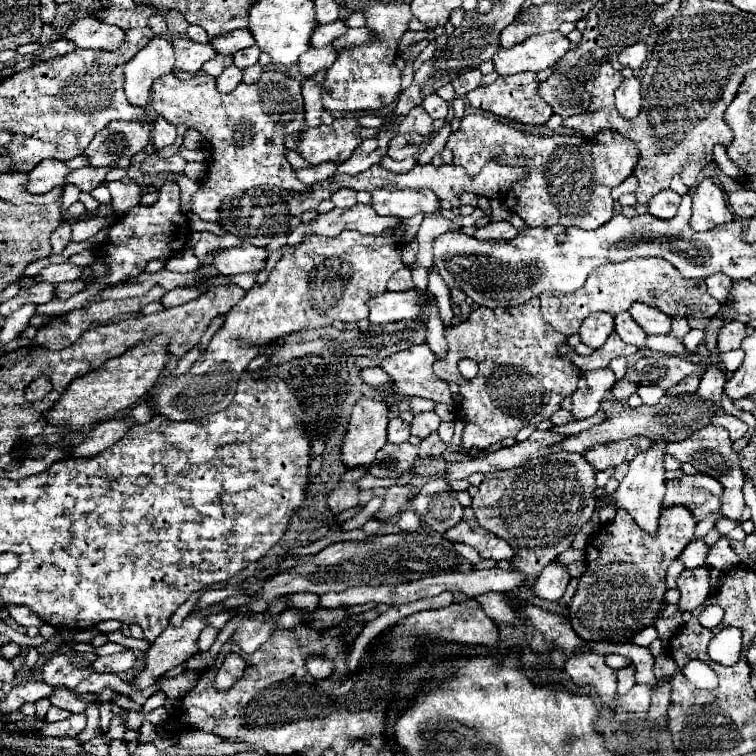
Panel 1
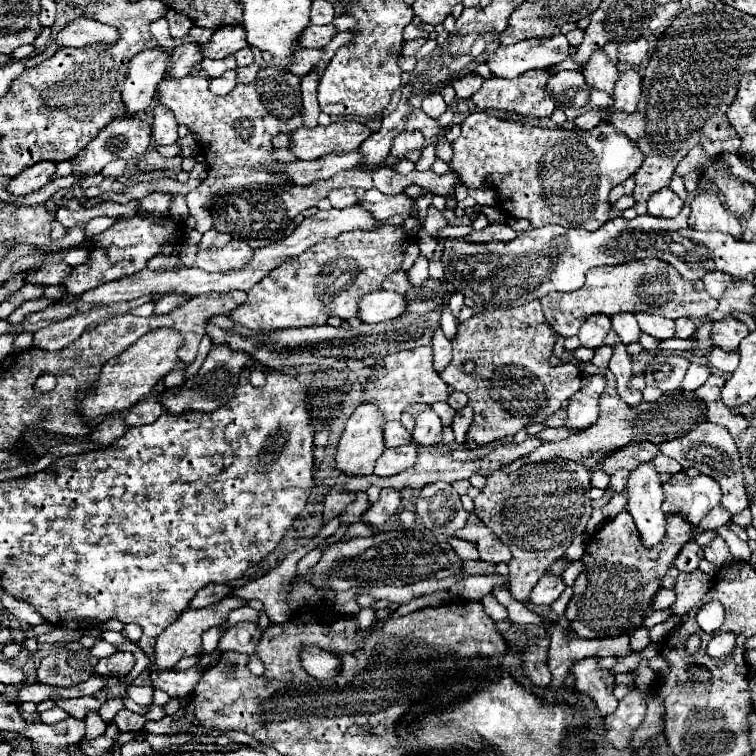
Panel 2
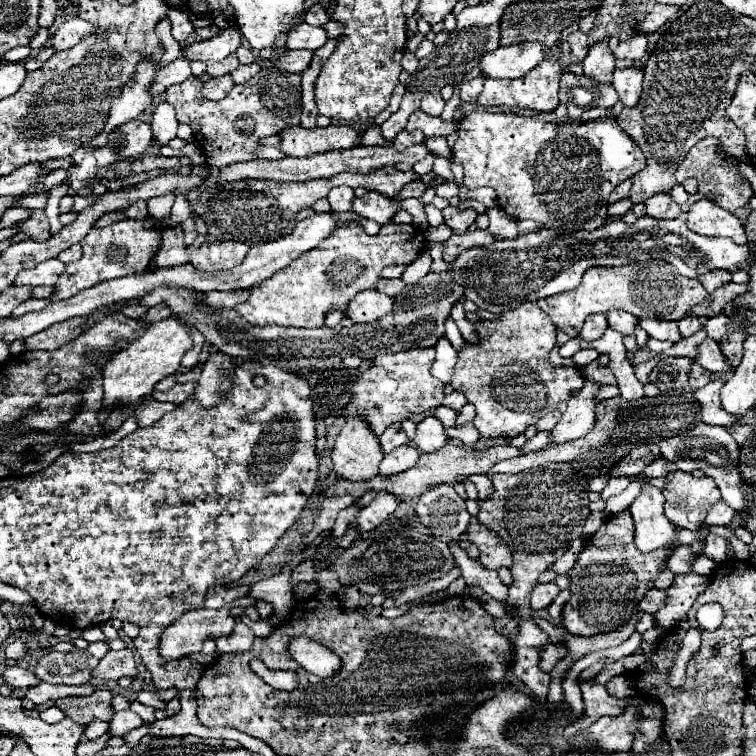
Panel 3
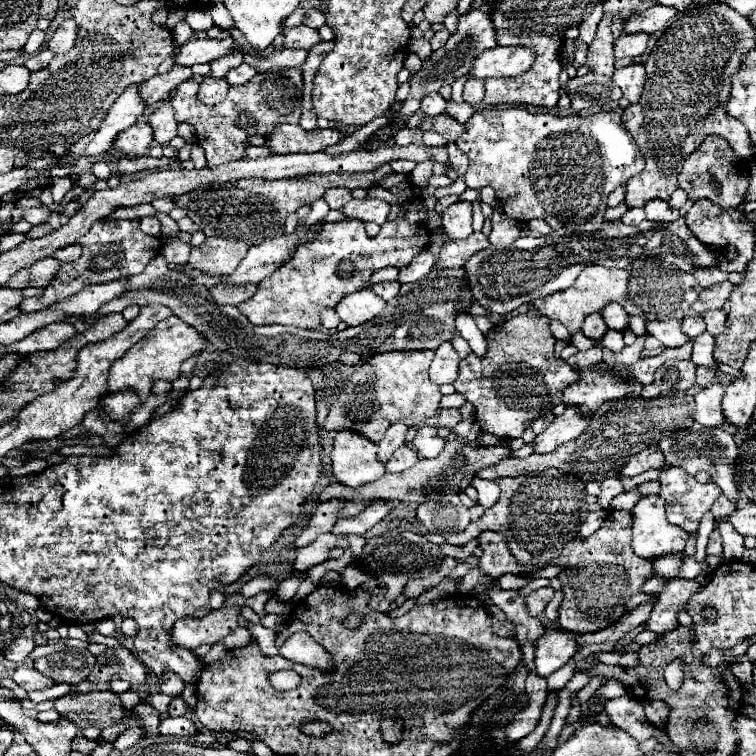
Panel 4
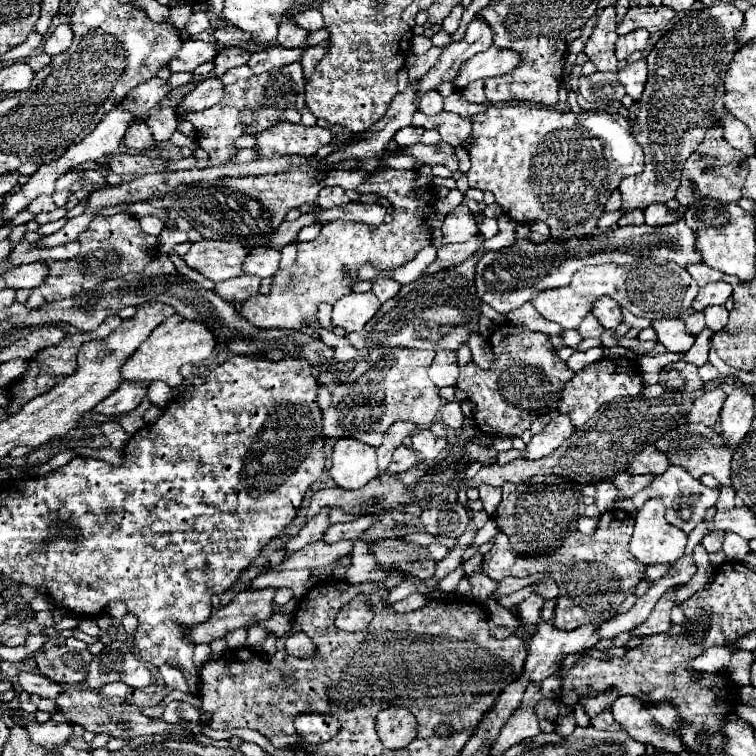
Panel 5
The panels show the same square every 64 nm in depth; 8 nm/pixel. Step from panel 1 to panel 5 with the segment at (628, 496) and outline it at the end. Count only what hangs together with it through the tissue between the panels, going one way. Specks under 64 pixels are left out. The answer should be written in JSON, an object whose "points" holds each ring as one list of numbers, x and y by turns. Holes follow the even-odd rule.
{"points":[[660,498,646,500,644,506,636,512,636,524,634,524,632,540,630,540,630,552,646,566,658,564,658,562,672,564,684,554,684,546,686,546,686,534,666,522,664,504,660,502]]}

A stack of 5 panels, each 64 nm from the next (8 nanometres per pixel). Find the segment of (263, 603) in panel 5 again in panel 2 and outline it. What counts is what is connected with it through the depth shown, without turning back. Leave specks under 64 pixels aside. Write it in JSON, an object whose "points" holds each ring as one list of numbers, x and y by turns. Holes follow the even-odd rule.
{"points":[[224,598,220,600,218,604,210,604,206,608,198,608,198,610,186,610,184,614,180,614,180,618,170,624,164,634,160,634,160,638,156,640,156,646,154,646,154,666,156,670,164,672,164,670,172,670,178,660,186,658,186,656,198,656,202,652,202,642,200,642,200,636,202,632,206,632,208,628,212,626,224,626,226,618,228,618,228,612,236,606,242,606,244,602,240,602,238,598]]}

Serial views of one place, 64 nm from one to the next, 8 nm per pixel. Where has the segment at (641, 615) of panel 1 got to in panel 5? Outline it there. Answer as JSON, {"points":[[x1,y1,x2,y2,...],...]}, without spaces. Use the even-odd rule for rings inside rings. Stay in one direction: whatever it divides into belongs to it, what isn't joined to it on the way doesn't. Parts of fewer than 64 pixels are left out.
{"points":[[610,510,602,514,594,534,586,536,580,532,572,532,554,554,538,558,518,556,510,548,506,534,498,532,492,540,492,550,484,554,482,572,498,582,504,576,528,576,548,570,560,588,554,626,560,630,576,630,578,626,586,624,602,624,618,614,620,604,626,600,628,594,636,592,636,584,644,578,646,566,642,562,636,562,636,558,628,550,632,528,632,514,624,510]]}

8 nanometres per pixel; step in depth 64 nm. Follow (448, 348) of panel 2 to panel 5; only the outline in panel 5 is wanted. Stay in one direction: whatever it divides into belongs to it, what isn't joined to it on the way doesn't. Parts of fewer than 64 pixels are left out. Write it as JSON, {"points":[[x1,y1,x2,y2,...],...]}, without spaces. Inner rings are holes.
{"points":[[438,350,436,358,428,370,430,380,442,388,442,386,454,386,458,378,458,364,456,364,456,352,454,350]]}

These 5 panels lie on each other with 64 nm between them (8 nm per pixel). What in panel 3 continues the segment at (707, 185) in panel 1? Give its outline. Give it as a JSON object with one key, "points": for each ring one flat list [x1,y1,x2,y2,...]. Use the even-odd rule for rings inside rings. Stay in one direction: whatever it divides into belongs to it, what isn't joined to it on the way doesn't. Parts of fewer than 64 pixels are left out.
{"points":[[702,198,688,210,688,228,706,236,726,236,736,244,748,244,744,224,732,212,716,206,716,202]]}

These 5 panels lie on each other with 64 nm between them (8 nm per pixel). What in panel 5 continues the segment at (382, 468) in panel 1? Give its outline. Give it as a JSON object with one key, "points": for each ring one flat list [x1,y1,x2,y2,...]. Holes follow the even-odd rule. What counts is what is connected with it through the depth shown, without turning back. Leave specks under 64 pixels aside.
{"points":[[398,446,396,452,394,452,394,458,392,458,392,462,390,462,390,472,394,472,394,474,406,472,406,470,410,470,416,462,418,462,418,456,416,456,416,452,414,452,412,448,408,448,408,446]]}

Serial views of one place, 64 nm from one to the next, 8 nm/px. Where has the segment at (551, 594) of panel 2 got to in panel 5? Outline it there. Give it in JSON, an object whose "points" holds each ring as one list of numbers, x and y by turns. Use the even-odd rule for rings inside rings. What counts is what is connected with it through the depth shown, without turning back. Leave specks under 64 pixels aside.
{"points":[[532,594,530,598,526,598,520,606,518,606,518,616,522,622,540,622,540,610,544,606,544,598,540,598,540,594]]}

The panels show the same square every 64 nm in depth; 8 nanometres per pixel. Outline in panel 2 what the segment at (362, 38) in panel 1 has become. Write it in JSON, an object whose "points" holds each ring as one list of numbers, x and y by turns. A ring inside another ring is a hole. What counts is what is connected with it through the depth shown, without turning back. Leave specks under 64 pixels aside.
{"points":[[352,30,338,32,338,34,332,38,332,42,330,42,328,46,324,46,324,54,326,54,326,56,334,56,334,52,336,52,340,46,352,42,352,38,356,38,356,32,352,32]]}

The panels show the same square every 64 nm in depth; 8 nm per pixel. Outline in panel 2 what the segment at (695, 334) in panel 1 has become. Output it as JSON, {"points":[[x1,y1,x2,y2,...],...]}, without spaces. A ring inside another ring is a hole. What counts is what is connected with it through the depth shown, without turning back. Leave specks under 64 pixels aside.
{"points":[[672,338,661,341,659,348,662,350,683,350,689,351,692,349,696,340,694,338,680,339]]}

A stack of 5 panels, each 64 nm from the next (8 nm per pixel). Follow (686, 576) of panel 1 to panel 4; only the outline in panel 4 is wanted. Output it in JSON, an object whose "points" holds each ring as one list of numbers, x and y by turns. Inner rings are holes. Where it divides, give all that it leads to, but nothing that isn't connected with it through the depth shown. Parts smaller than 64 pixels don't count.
{"points":[[672,578,666,588,660,592,652,614,648,618,648,628,654,630,656,634,664,634,670,632,678,626,678,612,684,610,684,606,688,604,688,598,692,598,692,594,696,594,696,590,700,590,702,584,694,578,694,580,682,580,682,578]]}

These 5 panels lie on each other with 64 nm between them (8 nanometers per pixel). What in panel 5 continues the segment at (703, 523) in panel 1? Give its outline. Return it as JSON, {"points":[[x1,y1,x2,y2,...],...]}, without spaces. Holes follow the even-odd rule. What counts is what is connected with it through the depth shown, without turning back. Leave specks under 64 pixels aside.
{"points":[[720,488,720,498,716,502,716,510,718,512,724,512,724,510,730,510,734,508,734,490,732,488]]}

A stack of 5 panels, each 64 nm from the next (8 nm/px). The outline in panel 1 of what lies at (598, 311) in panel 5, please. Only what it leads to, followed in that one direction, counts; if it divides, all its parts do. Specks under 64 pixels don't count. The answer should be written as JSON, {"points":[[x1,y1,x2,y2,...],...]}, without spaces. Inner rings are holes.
{"points":[[624,312,624,314,618,314,614,318,614,330,618,332,618,336,626,342,626,344,632,344,640,350,646,348,646,334,644,330,640,330,640,326,630,318,630,312]]}

